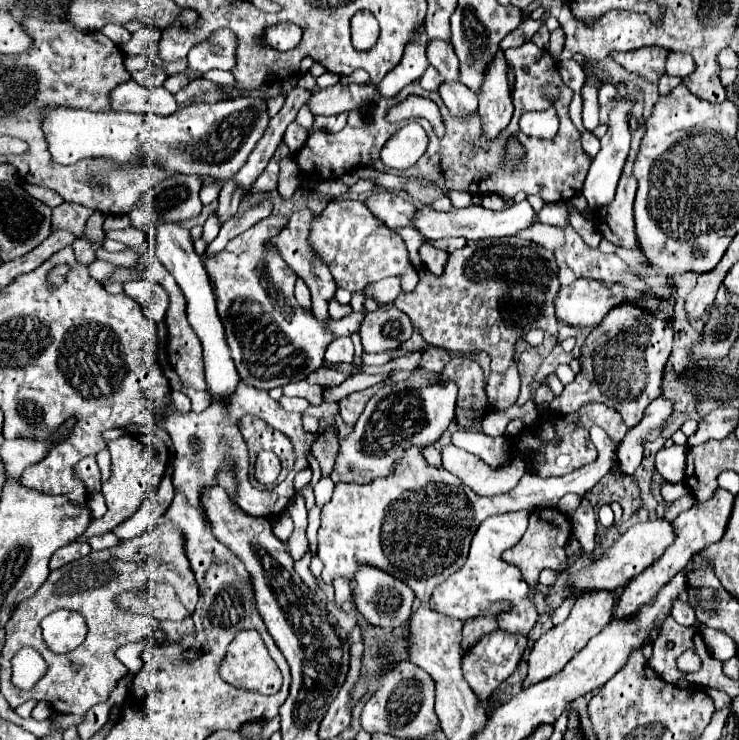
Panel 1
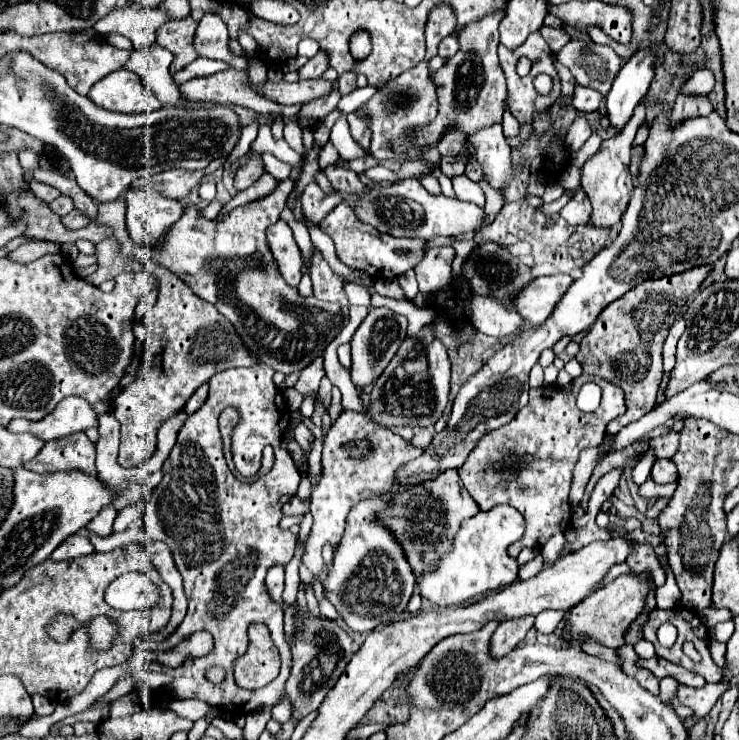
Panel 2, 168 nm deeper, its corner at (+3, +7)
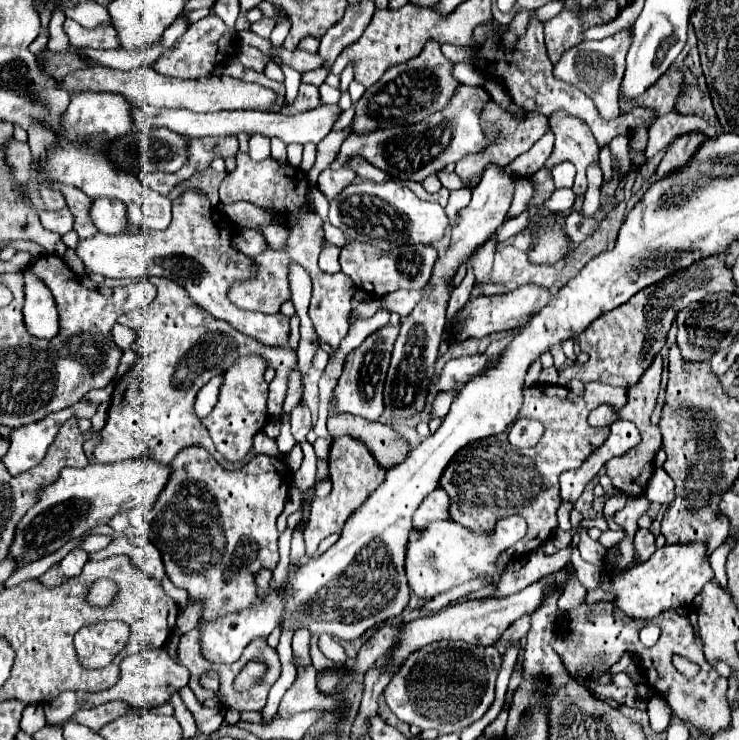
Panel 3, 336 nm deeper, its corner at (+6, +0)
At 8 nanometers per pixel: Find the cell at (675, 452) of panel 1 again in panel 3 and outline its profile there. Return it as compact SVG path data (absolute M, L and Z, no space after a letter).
M656 468L652 478L648 480L644 496L650 502L658 502L658 504L672 502L675 498L675 484L672 482L672 478L662 468Z

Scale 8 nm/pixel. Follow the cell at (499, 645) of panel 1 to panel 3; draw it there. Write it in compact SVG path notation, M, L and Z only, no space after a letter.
M530 616L520 618L518 622L512 622L510 630L506 630L500 640L504 640L504 642L518 642L518 640L524 640L524 636L528 634L528 630L530 630Z

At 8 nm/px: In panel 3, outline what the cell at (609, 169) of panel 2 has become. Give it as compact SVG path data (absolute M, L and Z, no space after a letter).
M556 112L550 116L550 126L556 136L556 142L552 156L546 160L546 166L552 168L558 162L570 160L576 166L576 180L572 190L576 194L582 194L586 186L586 170L590 164L598 162L600 146L592 136L590 128L580 118Z

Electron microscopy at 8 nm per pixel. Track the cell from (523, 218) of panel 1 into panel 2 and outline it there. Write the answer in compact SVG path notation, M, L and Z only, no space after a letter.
M405 179L393 185L373 185L365 195L347 195L345 203L353 209L361 223L375 227L377 231L393 237L457 237L461 233L473 233L485 219L485 211L475 203L449 199L445 195L427 193L417 179Z

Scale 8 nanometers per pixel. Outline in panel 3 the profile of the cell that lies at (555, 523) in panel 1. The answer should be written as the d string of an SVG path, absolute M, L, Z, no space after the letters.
M602 382L584 384L582 396L558 384L538 384L524 388L524 404L520 416L534 418L544 424L542 442L538 442L534 448L514 452L506 436L492 436L472 442L466 446L466 450L460 450L454 456L454 462L450 462L446 468L446 474L442 474L440 482L440 488L450 494L452 520L472 530L488 530L496 518L506 514L520 514L528 522L528 532L520 542L516 542L516 546L508 548L506 552L522 556L540 548L550 540L550 536L554 536L558 528L556 510L562 504L558 484L560 472L578 468L596 448L604 444L610 434L610 426L592 428L586 422L588 414L602 404L620 410L626 404L626 398L626 390L606 386Z

